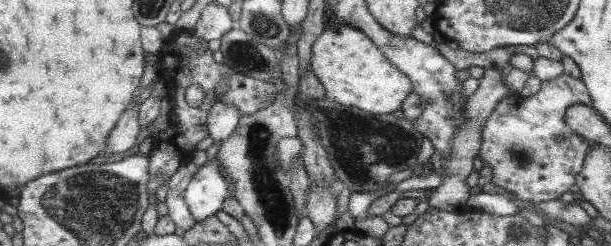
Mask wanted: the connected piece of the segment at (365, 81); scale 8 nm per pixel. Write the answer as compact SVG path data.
M327 22L310 49L310 68L325 90L324 98L353 106L370 114L390 114L402 108L413 84L363 31L341 22Z

